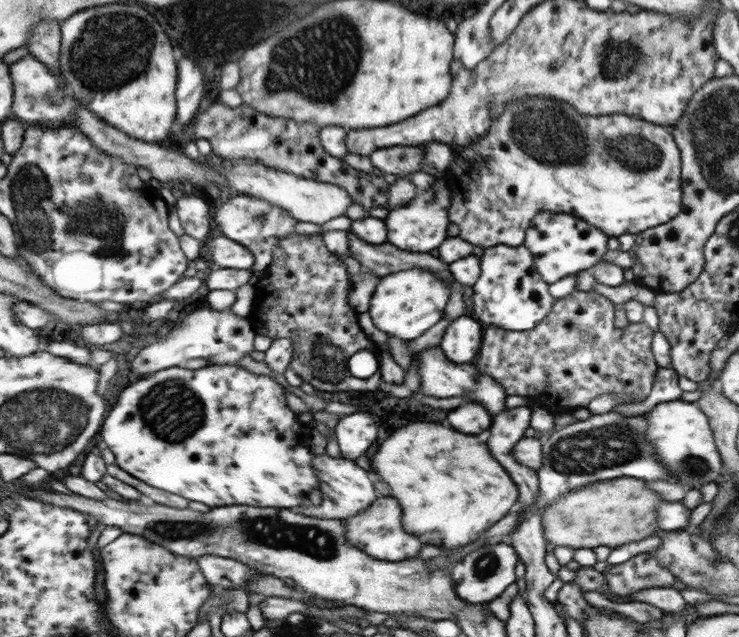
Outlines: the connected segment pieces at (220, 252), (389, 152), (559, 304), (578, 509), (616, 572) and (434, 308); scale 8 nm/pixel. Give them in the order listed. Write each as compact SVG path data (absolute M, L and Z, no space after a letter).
M224 234L216 239L212 237L209 246L217 268L234 267L238 270L248 270L257 264L257 256L247 246Z
M389 146L375 150L370 156L373 166L398 177L421 170L425 152L417 146Z
M576 290L568 296L555 299L551 311L532 330L514 331L488 326L476 365L481 373L494 377L510 396L534 396L553 416L570 414L574 409L587 407L602 394L637 396L638 401L642 402L650 394L658 370L650 348L652 329L644 323L618 327L616 307L605 295Z
M620 477L612 481L593 482L586 488L572 490L542 510L544 538L554 546L591 548L597 551L602 546L611 549L630 542L638 542L659 528L657 506L664 499L648 489L648 484L639 478Z
M641 553L630 558L624 564L611 566L603 572L610 590L619 596L630 596L645 588L677 587L678 583L672 573L658 564L653 554Z
M402 270L380 278L380 284L376 286L368 312L378 330L407 341L422 336L428 328L432 328L442 318L446 302L448 302L448 290L444 282L436 280L430 272Z

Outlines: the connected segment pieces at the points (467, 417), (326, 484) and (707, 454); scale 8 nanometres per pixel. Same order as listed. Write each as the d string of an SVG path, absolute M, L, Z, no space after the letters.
M469 401L466 406L460 405L460 408L452 410L448 414L448 422L454 426L454 430L462 430L462 434L480 434L490 428L492 416L481 404Z
M318 454L314 456L314 471L318 472L318 482L320 483L320 492L322 493L322 504L318 506L304 506L303 515L322 519L345 519L349 516L357 515L366 508L370 508L376 500L376 488L372 480L368 478L368 470L362 470L354 461L346 458L332 458L328 454Z
M682 399L662 402L654 406L649 413L645 413L645 416L648 416L650 420L650 424L646 428L646 433L648 433L646 434L646 441L654 447L656 459L673 474L678 485L685 489L699 490L704 484L716 481L722 471L722 458L718 453L716 444L714 444L714 436L710 429L708 417L701 408L698 408L696 403L690 404L690 402Z

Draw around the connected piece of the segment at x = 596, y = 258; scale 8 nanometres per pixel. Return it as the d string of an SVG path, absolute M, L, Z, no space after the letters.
M542 211L532 220L525 234L524 245L533 254L533 263L540 276L552 284L565 276L577 274L581 270L590 271L603 260L608 244L608 234L597 226L568 213Z

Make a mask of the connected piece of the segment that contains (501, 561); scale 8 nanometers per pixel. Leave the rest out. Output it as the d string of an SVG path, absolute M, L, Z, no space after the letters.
M508 542L484 544L474 551L465 552L463 559L450 569L455 591L469 604L488 604L498 598L510 584L517 582L515 572L518 561L514 547Z

